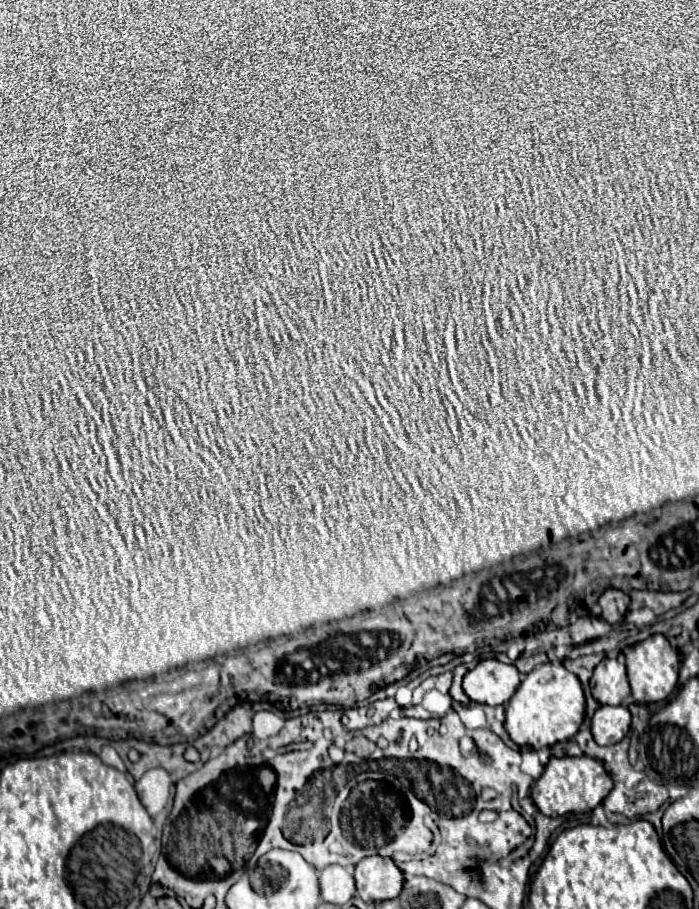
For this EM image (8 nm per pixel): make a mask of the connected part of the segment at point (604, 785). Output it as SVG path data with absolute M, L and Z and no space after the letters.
M550 757L542 777L532 785L532 799L536 807L548 817L560 817L564 813L592 811L610 793L612 779L606 773L602 761L592 757Z

